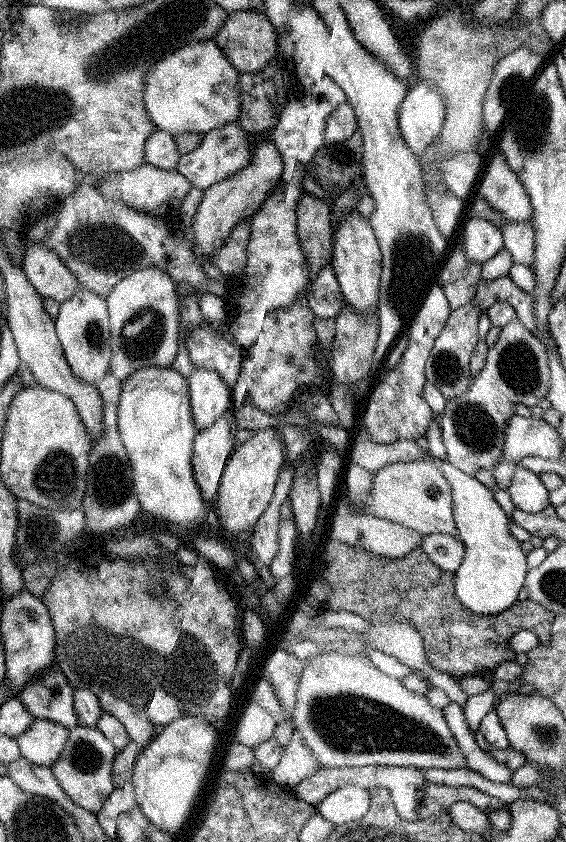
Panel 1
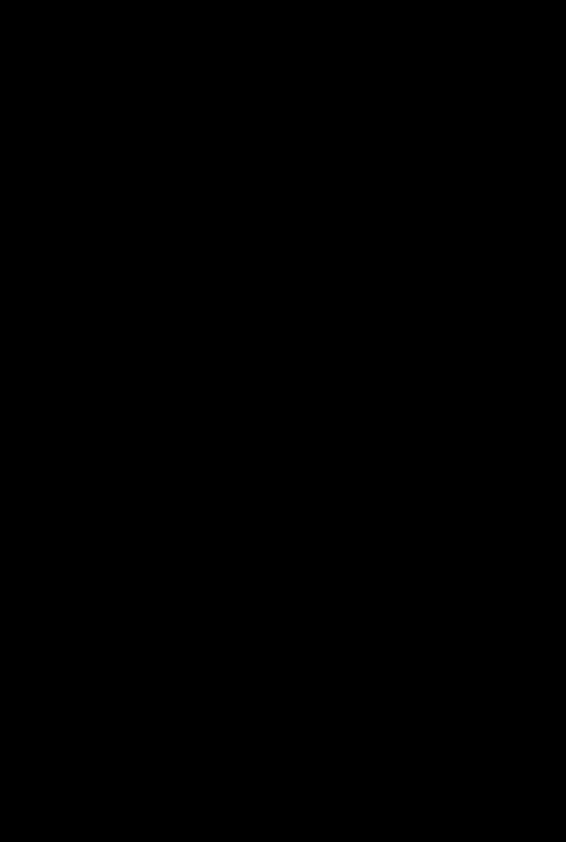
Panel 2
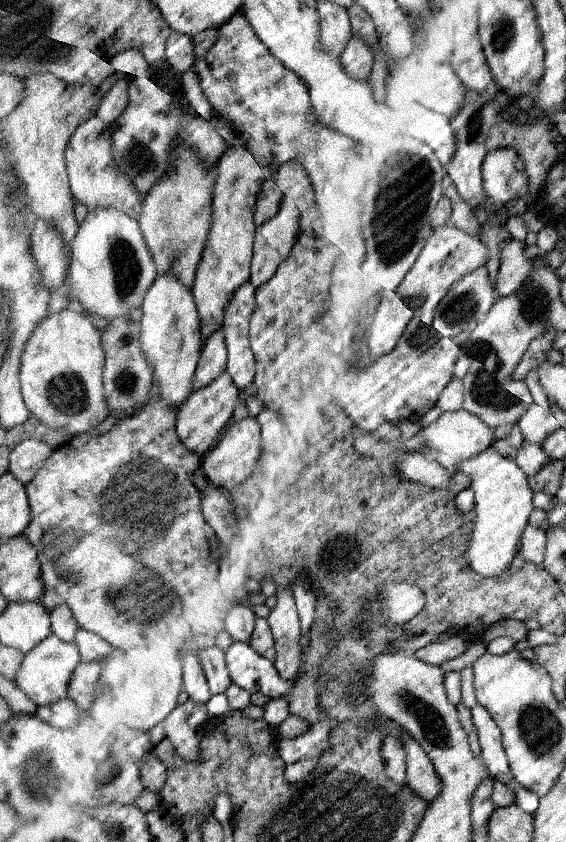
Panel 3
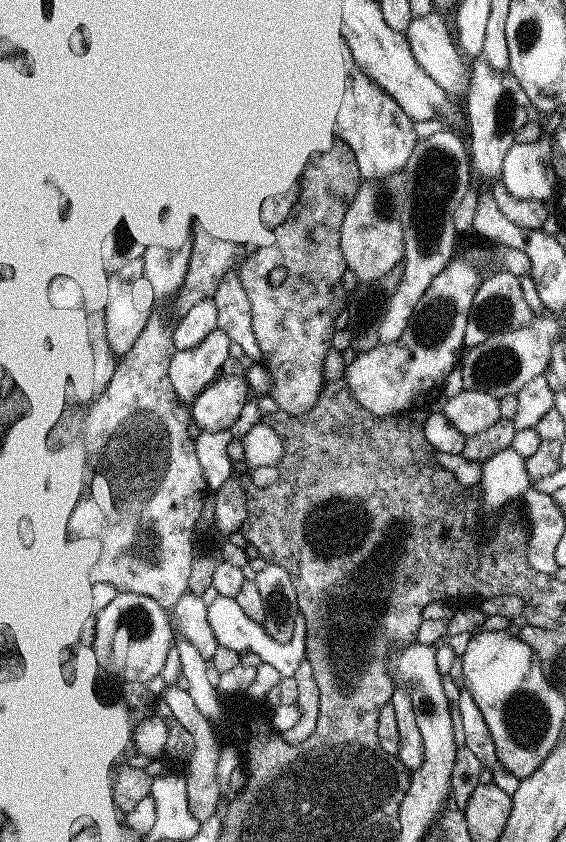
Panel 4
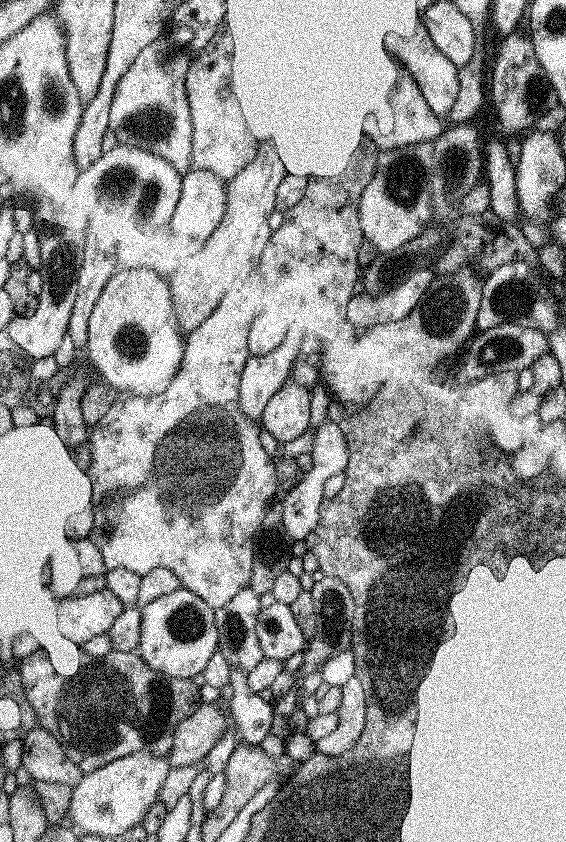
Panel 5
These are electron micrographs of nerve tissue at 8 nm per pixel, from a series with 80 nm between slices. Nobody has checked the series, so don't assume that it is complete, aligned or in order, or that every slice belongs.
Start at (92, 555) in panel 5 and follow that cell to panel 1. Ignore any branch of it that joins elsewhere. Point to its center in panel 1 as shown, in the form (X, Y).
(43, 744)

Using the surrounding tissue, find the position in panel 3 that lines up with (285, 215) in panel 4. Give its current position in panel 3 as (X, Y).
(277, 263)

